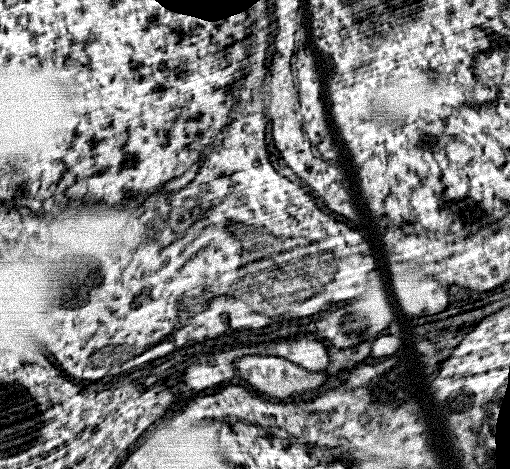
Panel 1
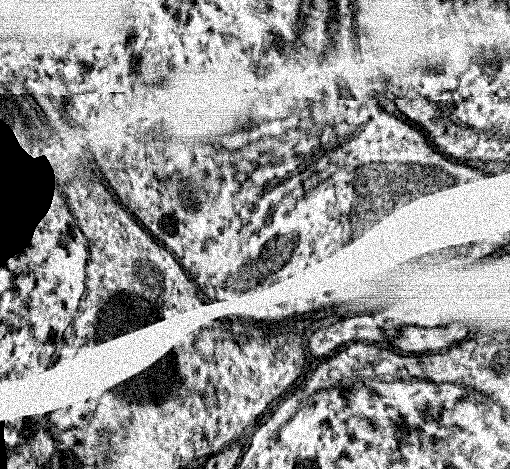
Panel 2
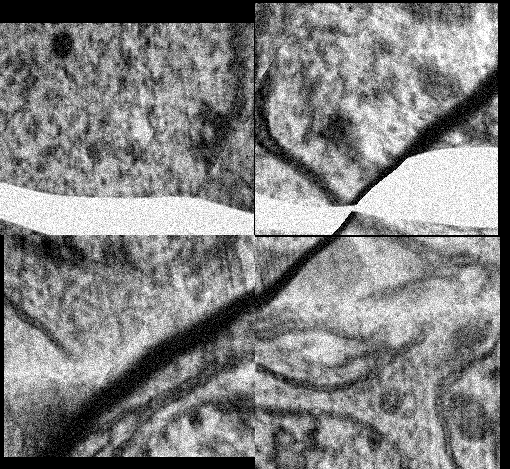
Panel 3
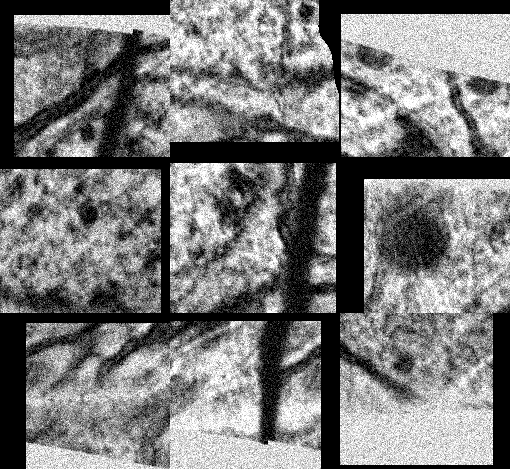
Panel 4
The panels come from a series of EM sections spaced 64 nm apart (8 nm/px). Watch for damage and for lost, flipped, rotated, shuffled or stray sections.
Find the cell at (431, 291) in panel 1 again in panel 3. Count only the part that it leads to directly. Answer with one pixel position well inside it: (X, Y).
(475, 277)

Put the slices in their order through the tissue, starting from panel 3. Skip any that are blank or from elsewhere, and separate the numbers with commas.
3, 4, 2, 1

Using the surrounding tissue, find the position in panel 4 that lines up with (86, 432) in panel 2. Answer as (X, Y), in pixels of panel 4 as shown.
(376, 311)

